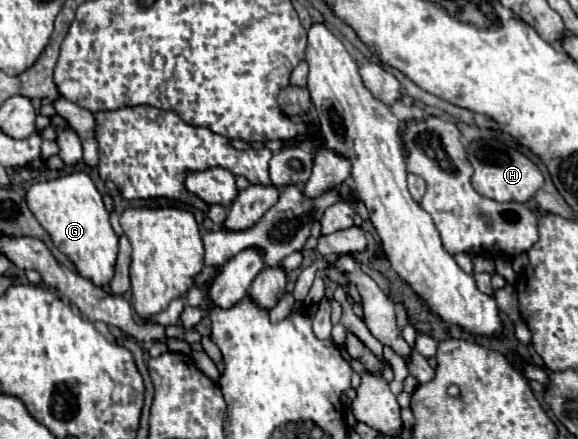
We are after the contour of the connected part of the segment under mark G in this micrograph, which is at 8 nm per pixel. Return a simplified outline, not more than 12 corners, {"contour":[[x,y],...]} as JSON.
{"contour":[[77,171],[35,183],[27,205],[97,287],[119,239],[101,193]]}

